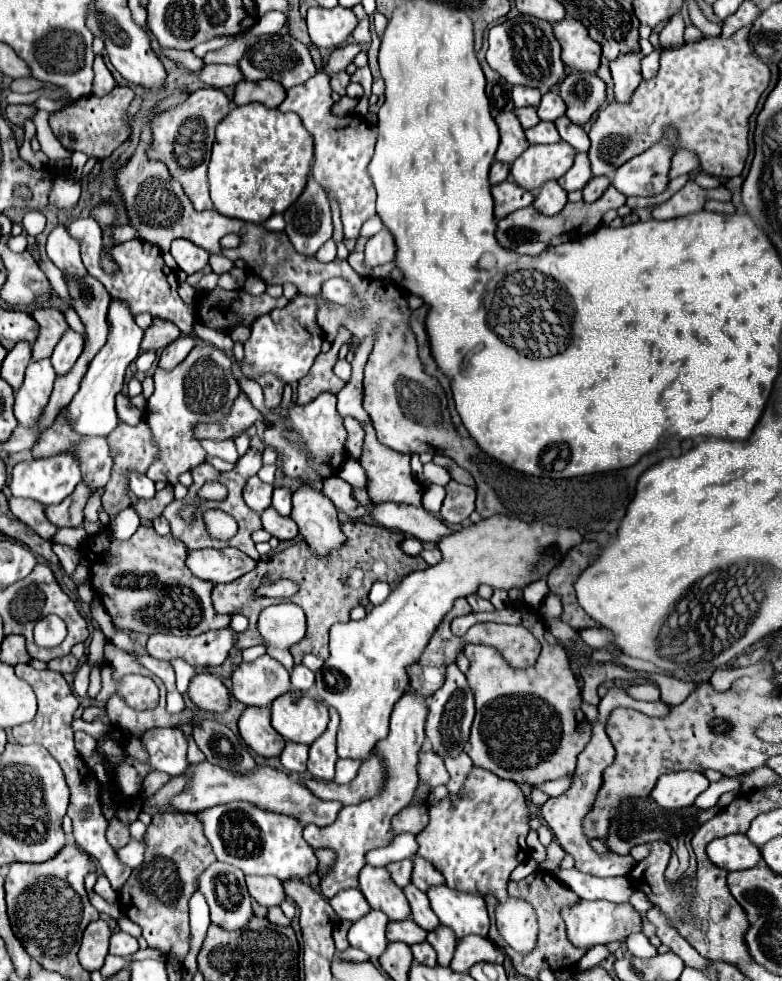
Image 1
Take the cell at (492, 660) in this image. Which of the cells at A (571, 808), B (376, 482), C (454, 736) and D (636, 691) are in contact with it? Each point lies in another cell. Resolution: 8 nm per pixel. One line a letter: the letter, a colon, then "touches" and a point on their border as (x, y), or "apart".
A: touches (577, 757)
B: apart
C: touches (474, 709)
D: apart

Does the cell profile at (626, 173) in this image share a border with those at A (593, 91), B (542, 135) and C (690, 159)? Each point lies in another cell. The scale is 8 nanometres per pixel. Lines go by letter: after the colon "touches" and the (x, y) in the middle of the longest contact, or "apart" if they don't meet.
A: apart
B: apart
C: touches (670, 164)

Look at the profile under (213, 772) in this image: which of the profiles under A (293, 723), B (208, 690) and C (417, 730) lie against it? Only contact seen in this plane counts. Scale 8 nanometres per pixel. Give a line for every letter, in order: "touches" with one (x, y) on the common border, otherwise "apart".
A: apart
B: apart
C: touches (328, 824)

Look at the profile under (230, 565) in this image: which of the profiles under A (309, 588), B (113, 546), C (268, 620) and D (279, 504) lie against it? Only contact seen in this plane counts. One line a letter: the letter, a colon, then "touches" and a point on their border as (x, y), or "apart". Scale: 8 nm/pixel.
A: touches (239, 577)
B: touches (195, 574)
C: apart
D: apart

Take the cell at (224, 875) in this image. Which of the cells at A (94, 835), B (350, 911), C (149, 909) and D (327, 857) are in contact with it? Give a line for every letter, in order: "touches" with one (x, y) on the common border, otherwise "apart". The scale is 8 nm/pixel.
A: apart
B: apart
C: touches (202, 872)
D: apart

